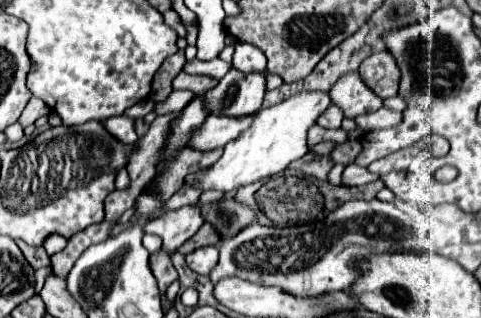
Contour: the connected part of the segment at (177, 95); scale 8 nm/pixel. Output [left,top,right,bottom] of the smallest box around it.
[155,91,193,115]

